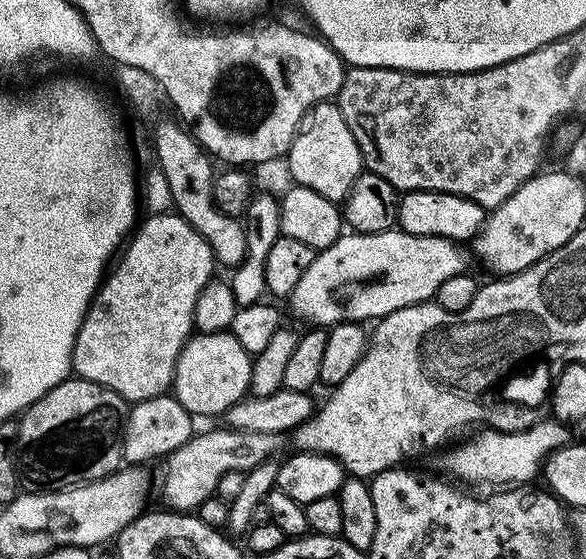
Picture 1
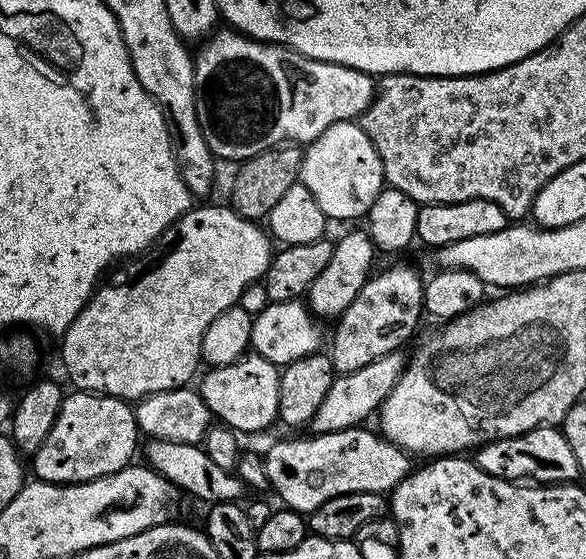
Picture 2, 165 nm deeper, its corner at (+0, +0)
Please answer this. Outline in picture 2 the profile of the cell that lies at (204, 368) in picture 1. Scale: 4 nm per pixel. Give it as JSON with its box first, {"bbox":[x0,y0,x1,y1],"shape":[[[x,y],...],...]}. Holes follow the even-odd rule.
{"bbox":[198,354,281,434],"shape":[[[245,354],[221,368],[208,368],[205,373],[204,381],[198,385],[198,391],[221,425],[242,434],[251,428],[268,428],[272,423],[277,423],[281,374],[277,365],[261,356]]]}

